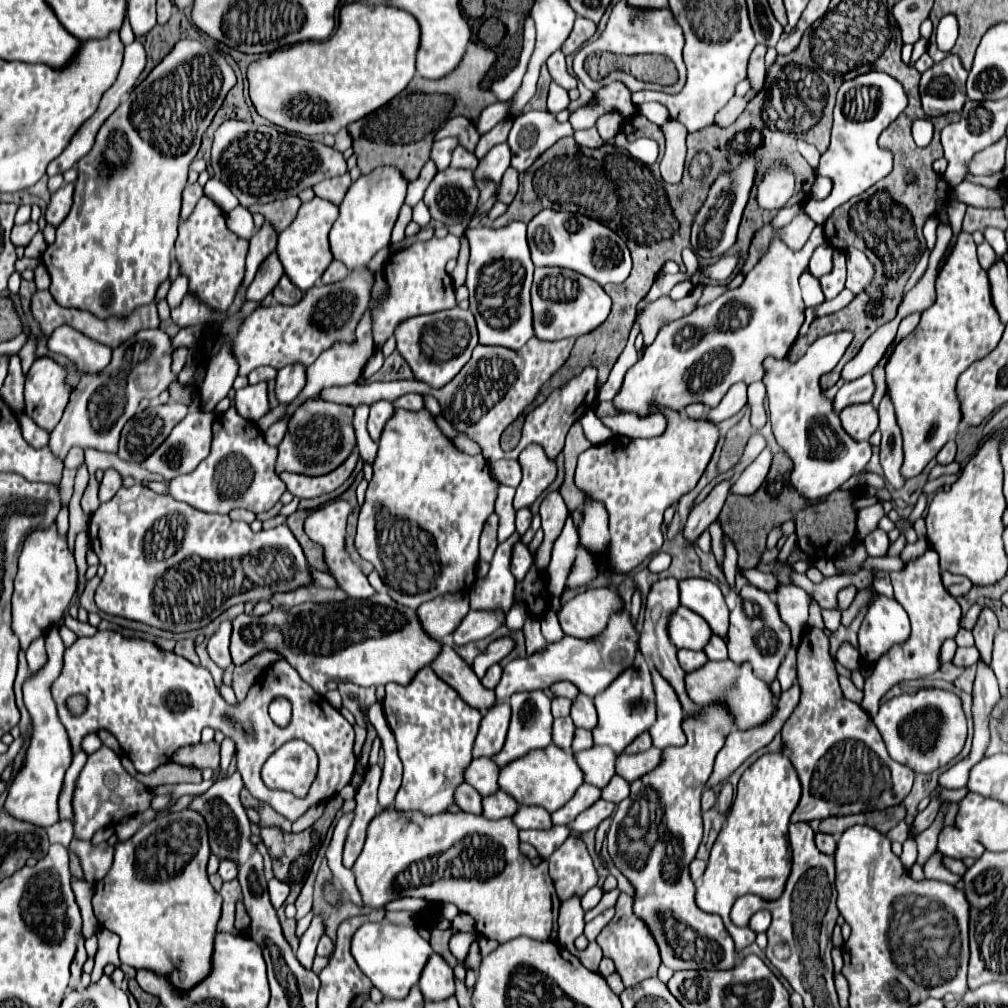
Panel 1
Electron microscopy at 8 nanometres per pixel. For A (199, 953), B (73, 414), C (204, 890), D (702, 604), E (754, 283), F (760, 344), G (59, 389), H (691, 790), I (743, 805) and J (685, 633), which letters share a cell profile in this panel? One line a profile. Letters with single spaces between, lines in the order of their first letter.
A C
B
D
E F
G
H
I
J

